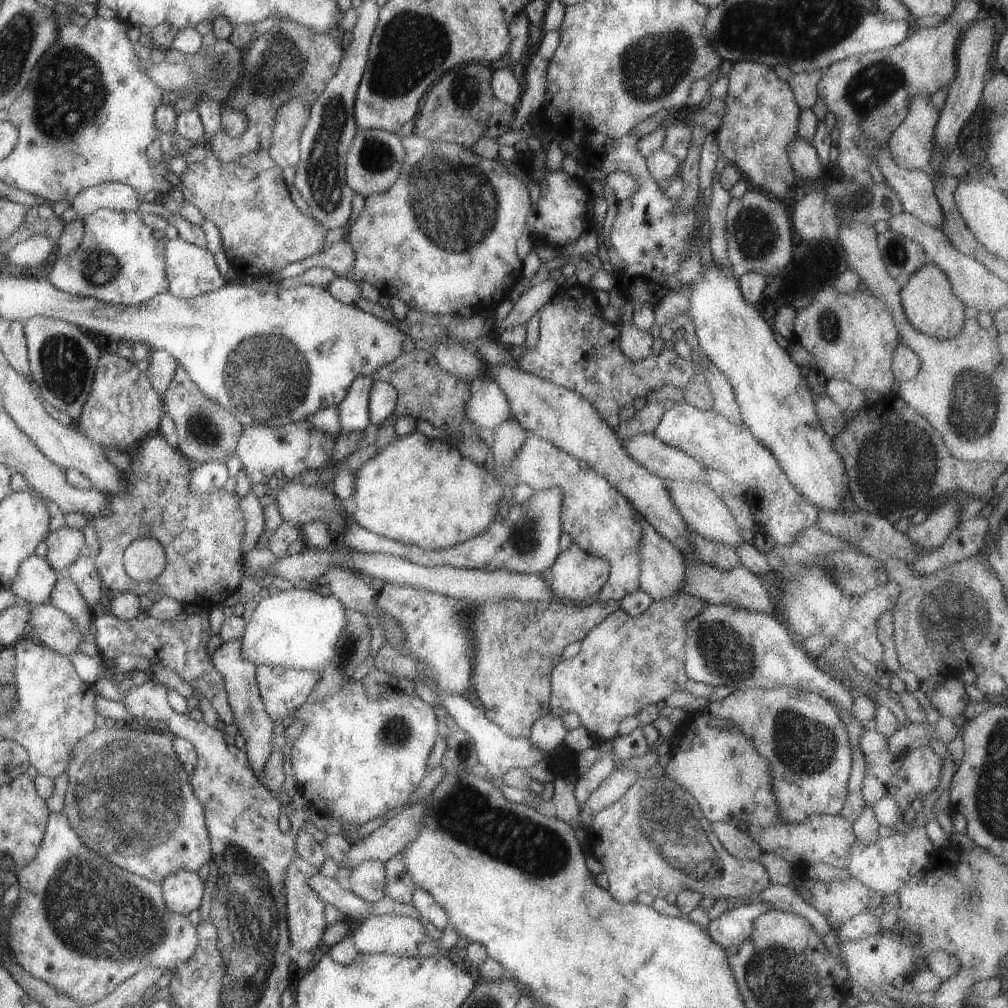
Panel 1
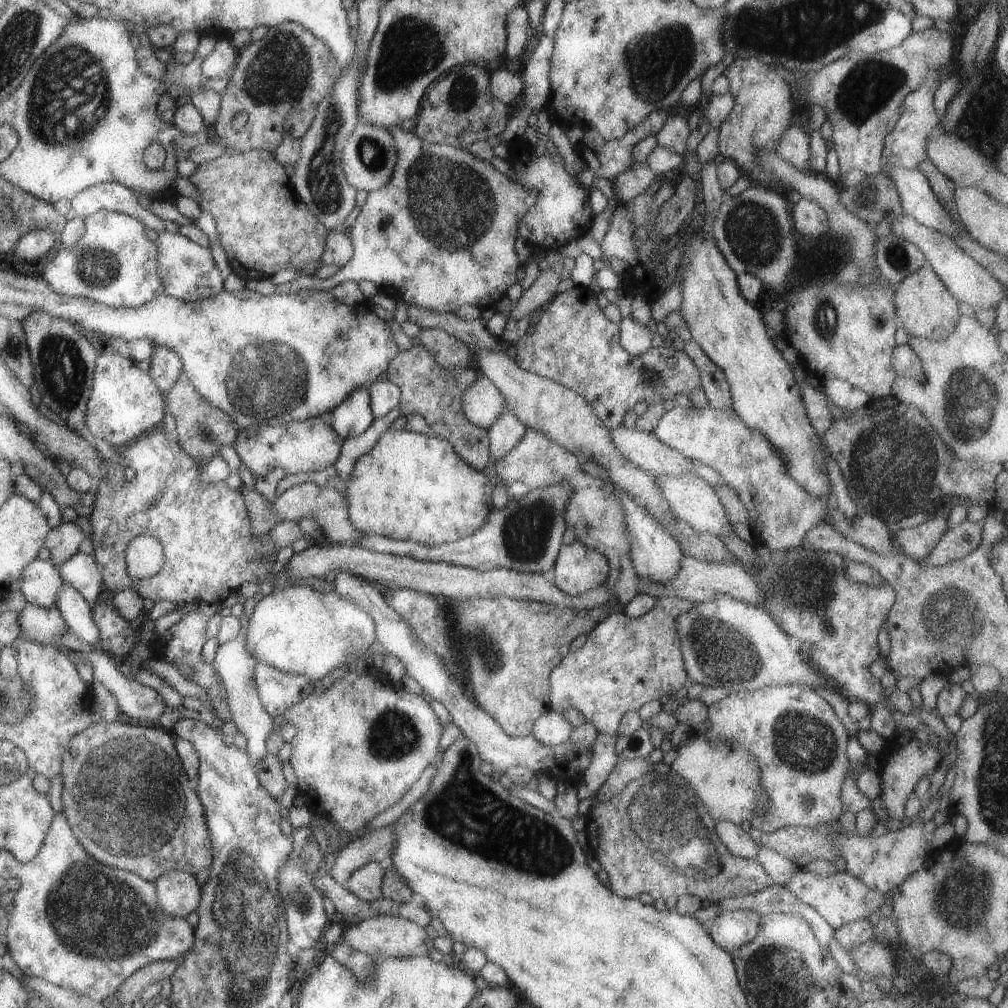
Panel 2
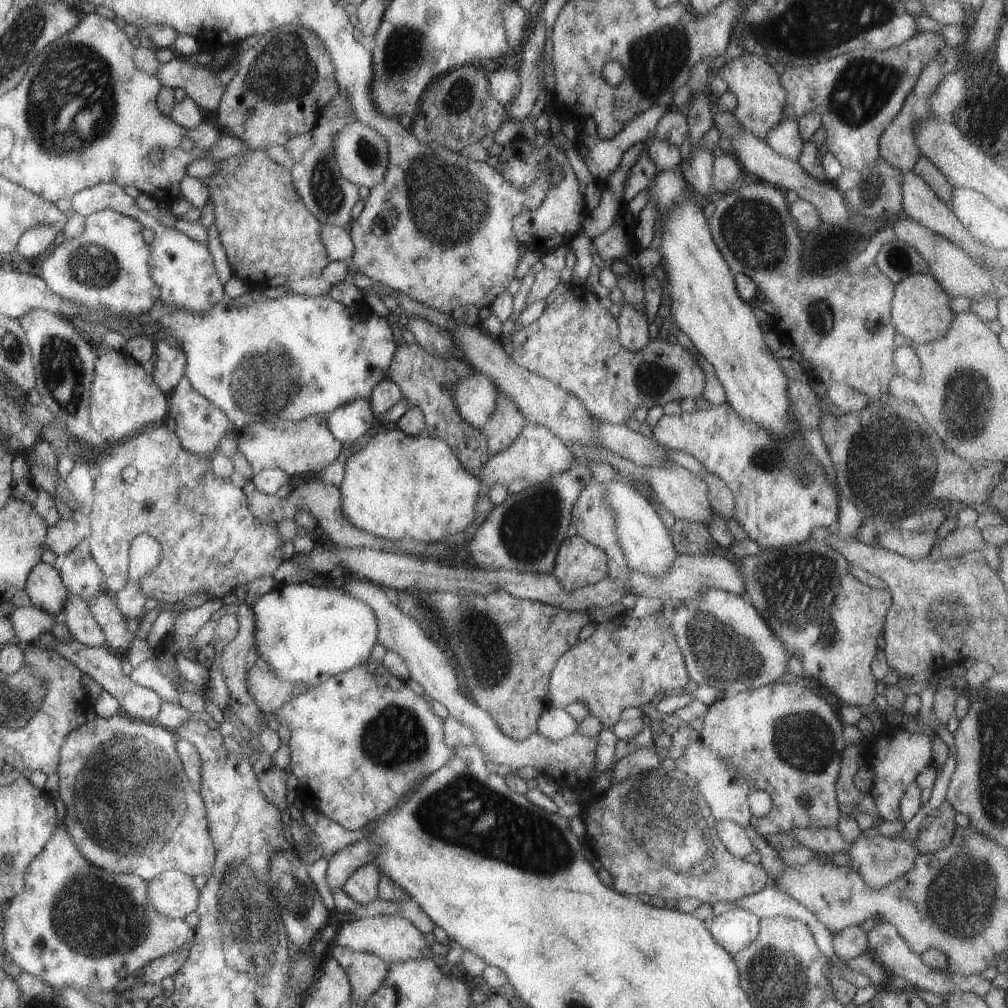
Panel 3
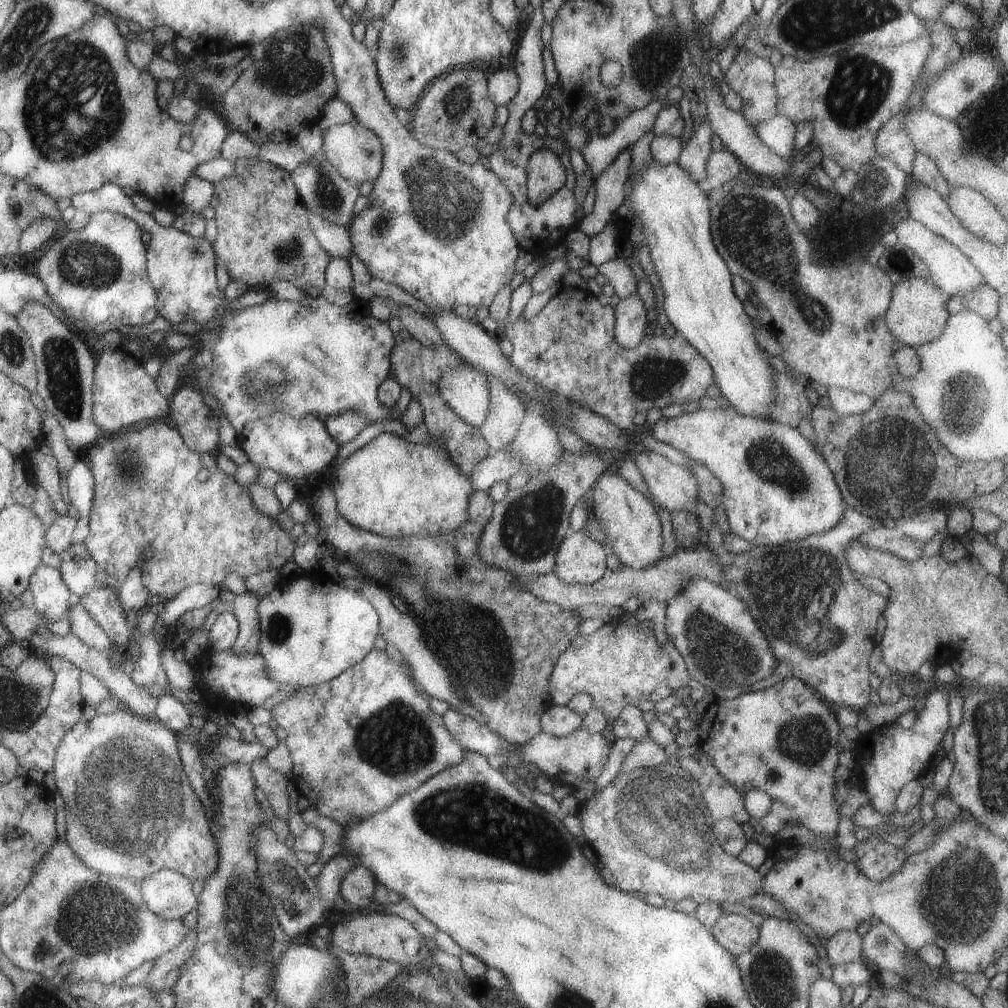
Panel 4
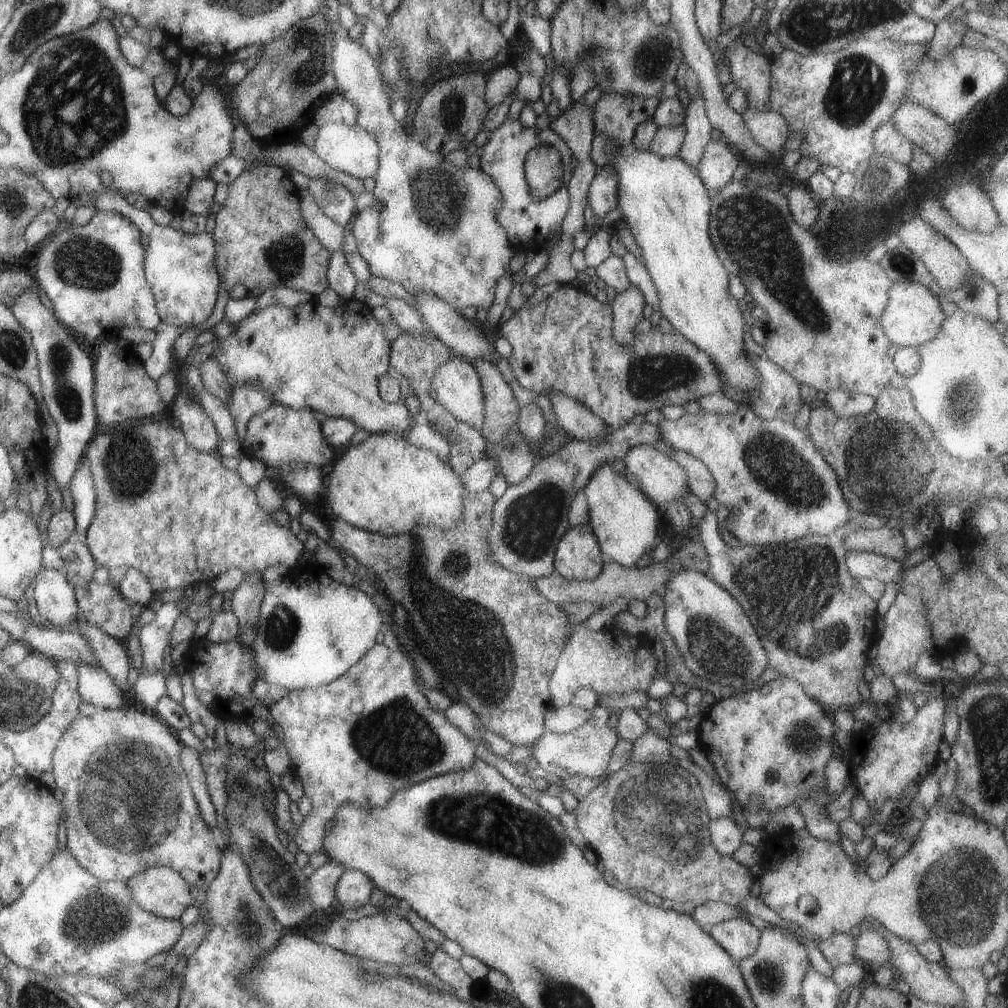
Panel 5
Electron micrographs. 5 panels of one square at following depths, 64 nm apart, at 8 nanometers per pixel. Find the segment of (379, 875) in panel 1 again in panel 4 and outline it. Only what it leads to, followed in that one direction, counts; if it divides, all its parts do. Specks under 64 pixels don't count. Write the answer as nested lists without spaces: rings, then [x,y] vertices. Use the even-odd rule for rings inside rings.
[[[363,866],[355,867],[343,876],[336,896],[339,896],[339,900],[343,898],[343,902],[347,902],[351,908],[365,909],[371,904],[375,885],[375,878],[369,870]]]

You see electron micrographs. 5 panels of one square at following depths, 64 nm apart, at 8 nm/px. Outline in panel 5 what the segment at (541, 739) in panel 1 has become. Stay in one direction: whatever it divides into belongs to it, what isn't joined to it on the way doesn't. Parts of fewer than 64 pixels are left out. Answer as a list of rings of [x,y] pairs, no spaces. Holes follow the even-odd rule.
[[[569,703],[557,708],[550,706],[543,716],[543,728],[557,734],[571,732],[587,721],[589,712],[589,709],[577,708]]]

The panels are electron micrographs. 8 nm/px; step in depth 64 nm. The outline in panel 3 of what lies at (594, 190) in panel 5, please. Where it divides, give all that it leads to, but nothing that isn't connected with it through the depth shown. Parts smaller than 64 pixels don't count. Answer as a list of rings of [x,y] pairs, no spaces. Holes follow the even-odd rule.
[[[637,143],[627,149],[621,156],[621,162],[617,168],[604,178],[598,181],[600,189],[599,204],[587,213],[587,217],[581,224],[581,232],[585,233],[592,241],[601,236],[605,230],[612,228],[613,220],[617,217],[623,202],[623,180],[629,172],[629,168],[635,164],[639,154],[647,150],[648,146]]]

